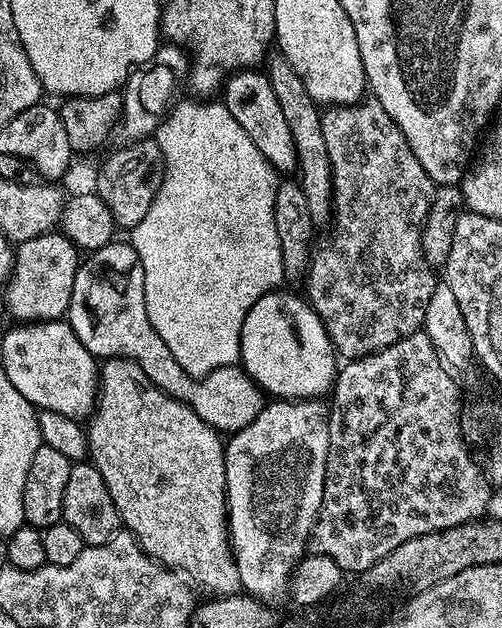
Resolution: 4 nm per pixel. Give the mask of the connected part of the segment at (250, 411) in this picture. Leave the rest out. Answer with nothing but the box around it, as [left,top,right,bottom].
[67,242,267,434]

